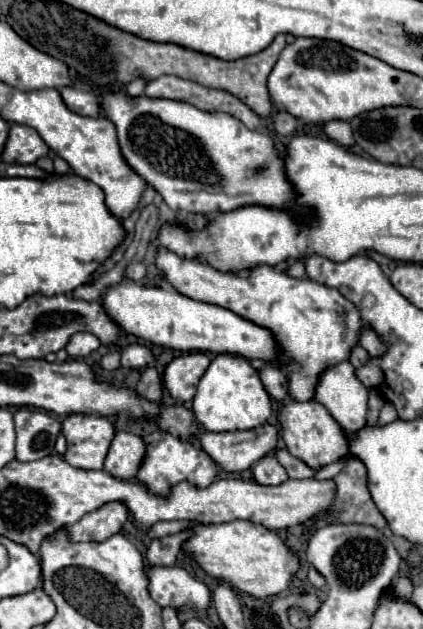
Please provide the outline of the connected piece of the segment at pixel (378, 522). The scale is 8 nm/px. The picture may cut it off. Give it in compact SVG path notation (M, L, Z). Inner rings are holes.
M349 457L345 467L333 477L333 481L337 485L337 491L331 507L317 517L307 519L307 523L303 523L303 535L307 535L323 517L333 519L335 523L365 523L377 529L383 529L387 525L369 495L367 469L357 457Z

